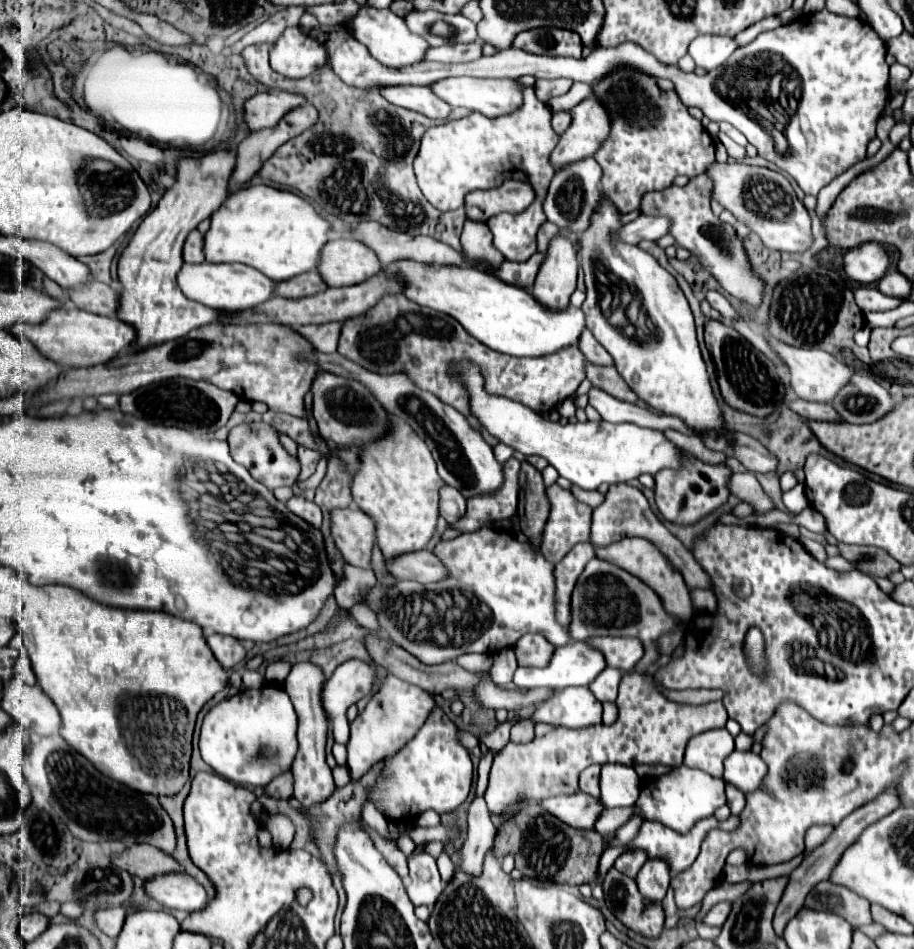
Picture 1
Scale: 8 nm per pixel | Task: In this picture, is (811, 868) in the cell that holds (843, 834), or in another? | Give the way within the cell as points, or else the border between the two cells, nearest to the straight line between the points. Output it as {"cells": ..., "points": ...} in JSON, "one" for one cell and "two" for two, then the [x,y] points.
{"cells":"one","points":[[826,853]]}

